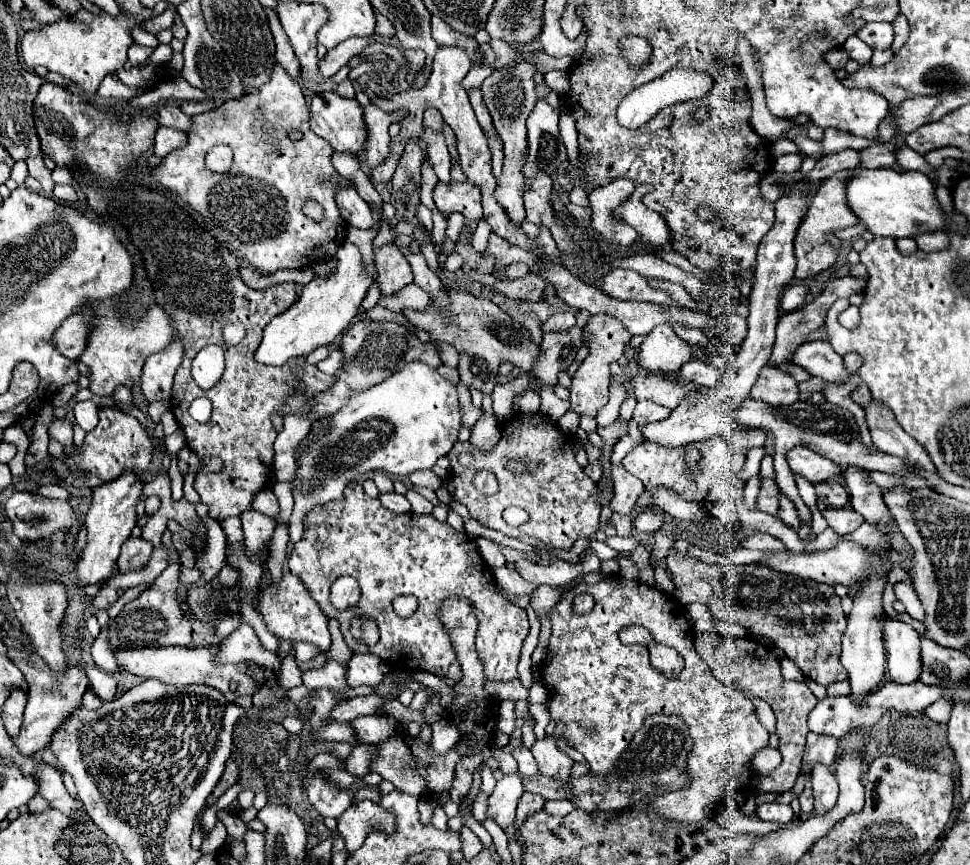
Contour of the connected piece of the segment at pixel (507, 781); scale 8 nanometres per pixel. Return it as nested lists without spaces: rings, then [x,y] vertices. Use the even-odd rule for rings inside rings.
[[[519,773],[503,775],[497,781],[495,791],[489,797],[487,817],[493,817],[499,823],[499,827],[505,829],[515,819],[515,809],[523,791],[525,787],[523,787],[523,779],[519,777]]]

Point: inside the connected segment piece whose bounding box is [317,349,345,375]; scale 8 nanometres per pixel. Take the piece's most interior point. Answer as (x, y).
(333, 363)

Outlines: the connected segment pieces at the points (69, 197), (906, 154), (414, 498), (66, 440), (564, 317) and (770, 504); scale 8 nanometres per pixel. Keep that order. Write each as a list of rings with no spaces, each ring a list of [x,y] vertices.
[[[55,185],[53,187],[53,199],[73,203],[73,201],[77,201],[77,191],[71,185]]]
[[[901,145],[901,147],[897,149],[897,163],[899,163],[901,167],[909,169],[909,171],[917,169],[917,171],[923,171],[923,173],[927,173],[927,175],[933,175],[933,169],[925,163],[923,155],[915,153],[915,151],[909,149],[907,145]]]
[[[409,489],[405,497],[407,497],[407,501],[411,503],[411,511],[413,511],[413,513],[427,515],[427,513],[431,513],[431,511],[433,511],[433,503],[429,503],[429,501],[427,501],[425,497],[421,497],[417,491]]]
[[[55,421],[49,427],[49,437],[57,439],[61,445],[73,445],[73,425],[69,421]]]
[[[565,311],[565,313],[555,313],[551,315],[545,323],[543,323],[543,333],[547,331],[567,331],[569,327],[575,325],[575,313],[573,311]]]
[[[761,477],[761,491],[757,497],[757,509],[765,511],[769,515],[777,515],[779,513],[779,493],[781,493],[781,489],[773,483],[773,479]]]

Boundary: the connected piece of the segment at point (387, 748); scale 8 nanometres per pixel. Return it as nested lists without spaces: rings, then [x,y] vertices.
[[[397,731],[389,739],[375,745],[377,753],[371,761],[371,771],[379,773],[383,779],[391,781],[397,791],[409,793],[417,799],[433,799],[441,795],[443,791],[451,789],[451,783],[455,779],[455,763],[461,759],[461,753],[453,747],[445,755],[435,753],[431,743],[425,743],[407,731]]]

